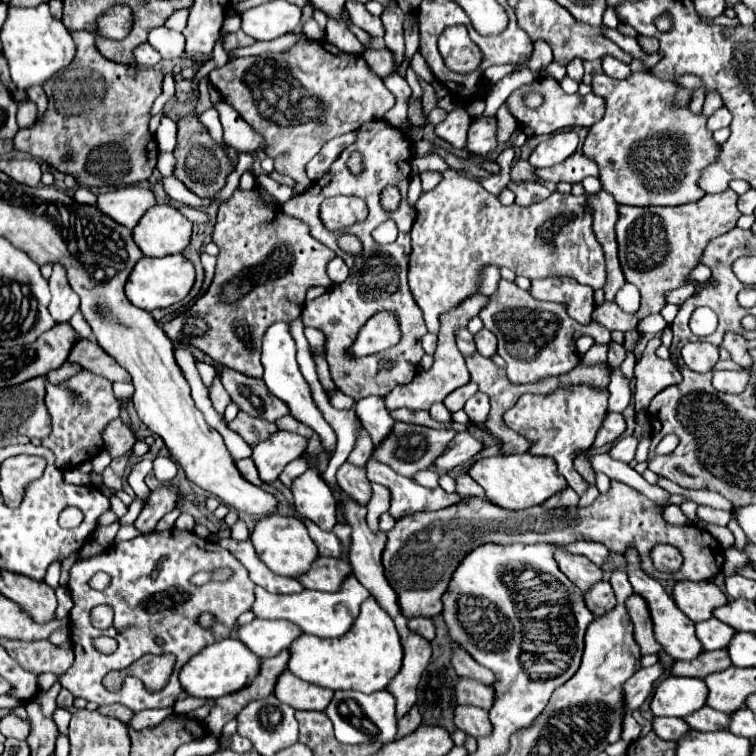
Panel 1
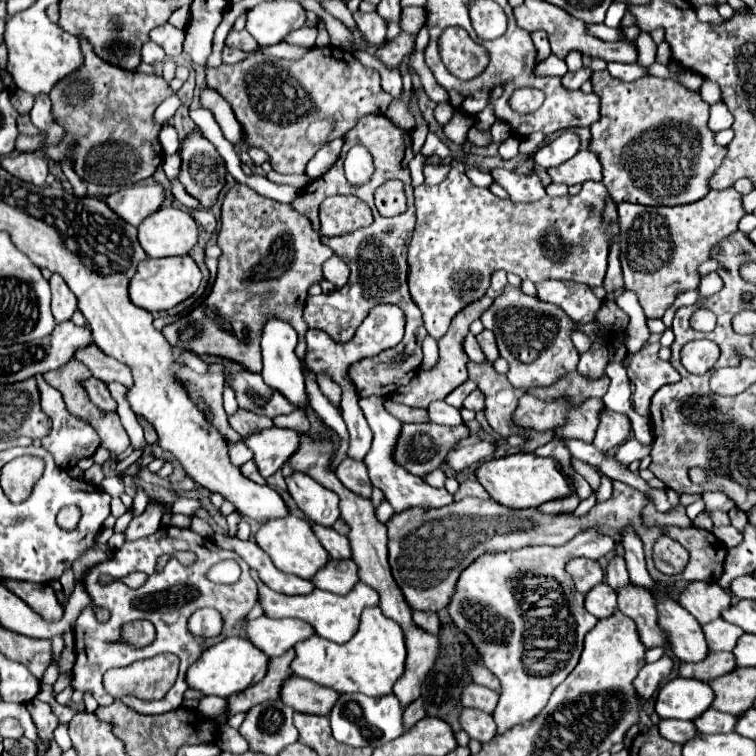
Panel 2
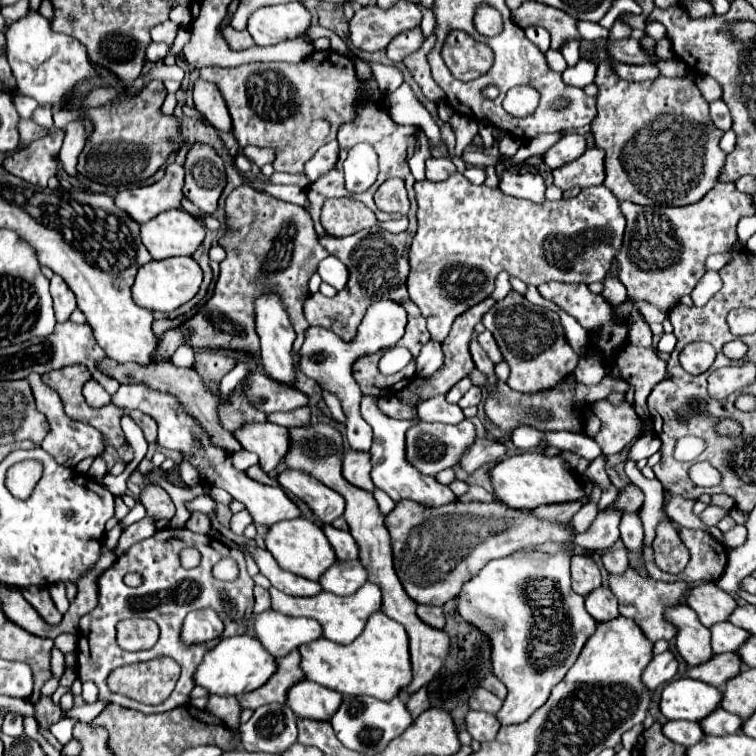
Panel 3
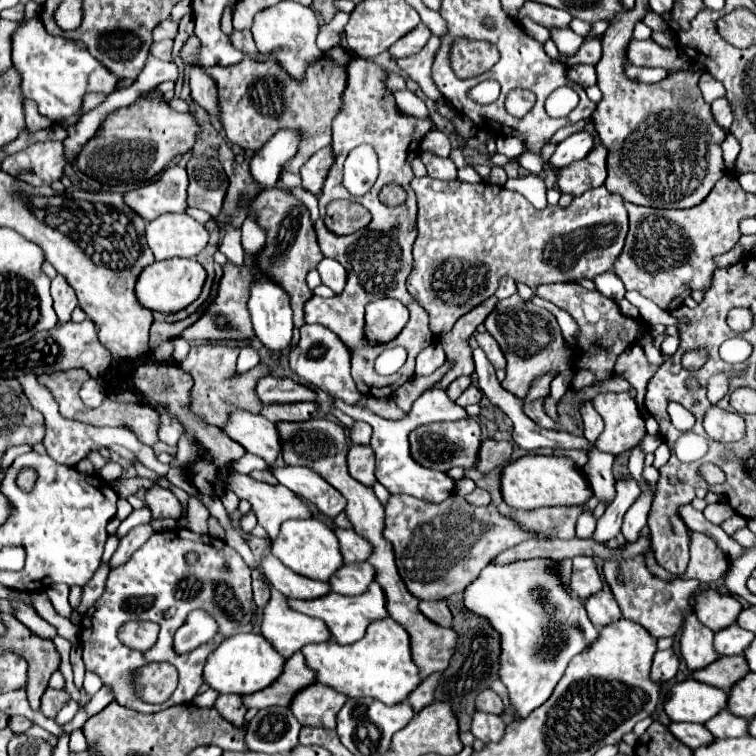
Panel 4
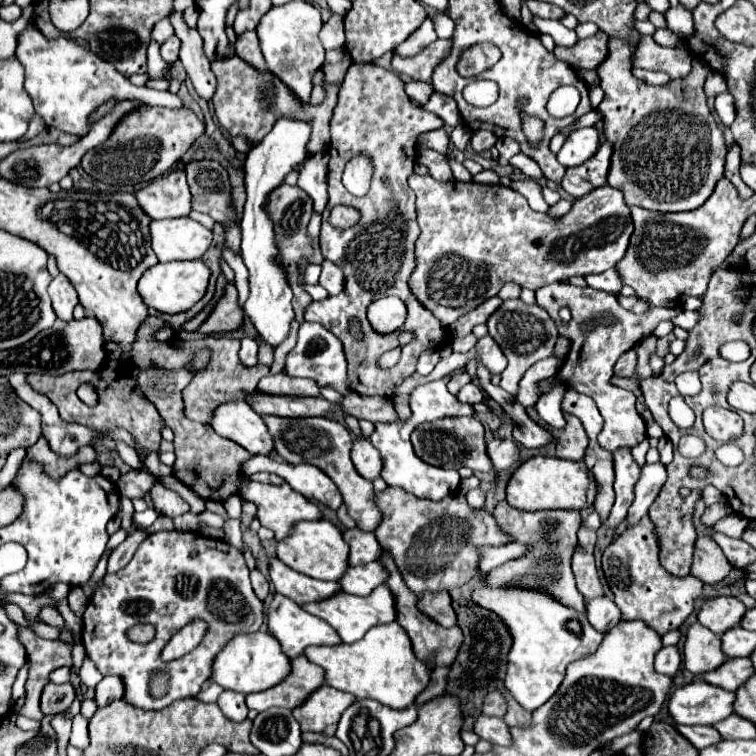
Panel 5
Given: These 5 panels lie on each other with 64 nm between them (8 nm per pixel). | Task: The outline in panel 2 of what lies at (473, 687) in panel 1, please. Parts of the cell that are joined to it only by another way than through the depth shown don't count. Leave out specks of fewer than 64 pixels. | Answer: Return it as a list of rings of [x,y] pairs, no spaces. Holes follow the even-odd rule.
[[[472,684],[472,686],[464,688],[462,704],[466,708],[478,708],[478,710],[484,710],[484,712],[492,714],[494,708],[496,708],[496,704],[498,704],[498,694],[494,690],[484,688],[484,686]]]

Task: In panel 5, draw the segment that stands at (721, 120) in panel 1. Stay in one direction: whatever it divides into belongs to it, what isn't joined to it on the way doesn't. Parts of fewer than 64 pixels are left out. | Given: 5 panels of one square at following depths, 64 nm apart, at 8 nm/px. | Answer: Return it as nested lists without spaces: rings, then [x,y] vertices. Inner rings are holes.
[[[730,92],[718,94],[714,108],[716,108],[718,118],[720,118],[726,126],[730,126],[730,124],[734,122],[734,118],[736,118],[736,108],[734,108],[734,98],[732,98]]]

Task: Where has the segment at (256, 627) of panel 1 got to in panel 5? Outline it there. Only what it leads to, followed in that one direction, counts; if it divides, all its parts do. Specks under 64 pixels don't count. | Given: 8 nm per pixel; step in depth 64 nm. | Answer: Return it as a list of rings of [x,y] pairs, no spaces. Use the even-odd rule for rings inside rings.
[[[274,594],[268,606],[268,630],[278,638],[288,658],[298,658],[300,654],[304,654],[308,646],[336,646],[342,642],[338,632],[328,622],[320,620],[318,616],[308,614],[304,608],[300,608],[296,602],[292,602],[290,598],[282,594]]]

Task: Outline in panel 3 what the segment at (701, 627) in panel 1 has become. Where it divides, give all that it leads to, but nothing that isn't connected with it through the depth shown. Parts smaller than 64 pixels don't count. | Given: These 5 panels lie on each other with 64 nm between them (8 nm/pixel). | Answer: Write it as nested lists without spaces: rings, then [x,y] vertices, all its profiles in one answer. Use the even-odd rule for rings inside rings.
[[[722,622],[710,628],[712,632],[712,650],[714,654],[722,652],[736,652],[752,634],[748,630],[742,630],[730,622]]]

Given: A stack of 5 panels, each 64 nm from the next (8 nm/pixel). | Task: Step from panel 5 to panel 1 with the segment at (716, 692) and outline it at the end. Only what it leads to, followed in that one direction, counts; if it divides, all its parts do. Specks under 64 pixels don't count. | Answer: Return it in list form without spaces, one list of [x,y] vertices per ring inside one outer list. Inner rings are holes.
[[[666,678],[652,698],[654,716],[686,718],[706,704],[708,686],[698,678]]]

